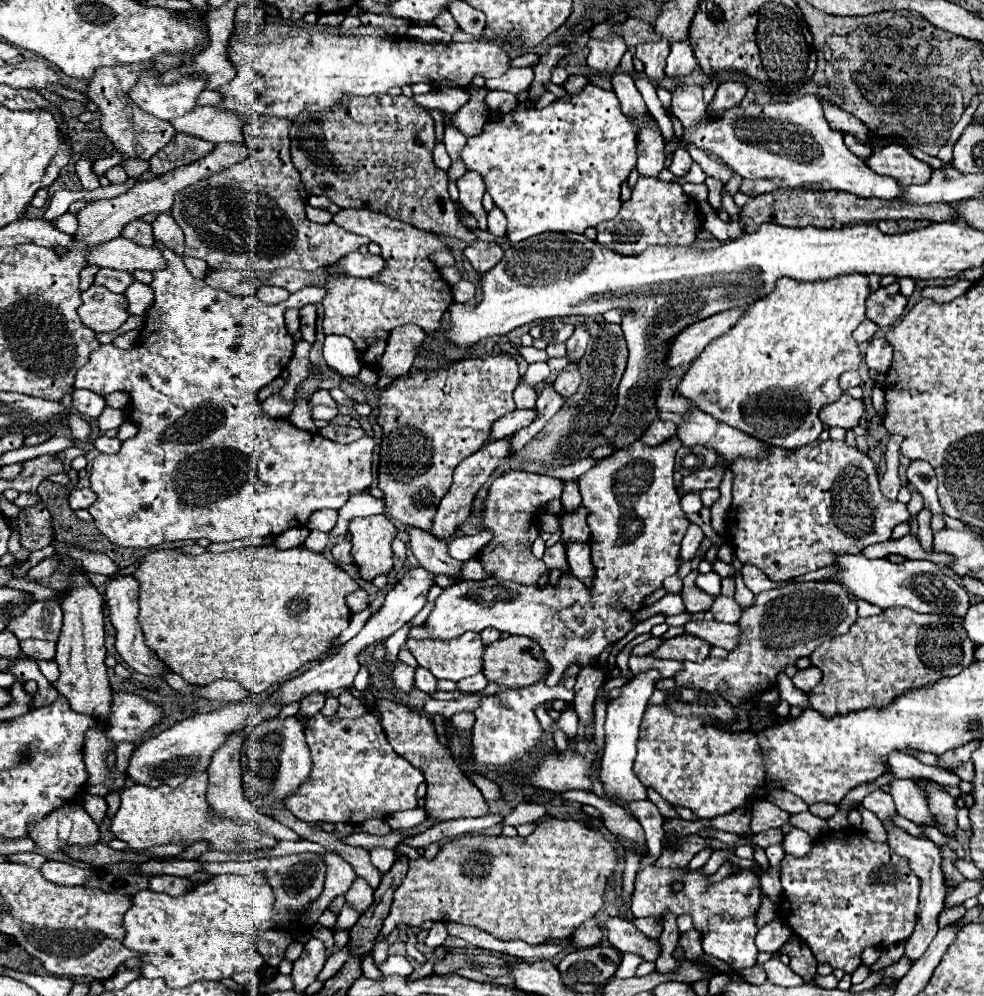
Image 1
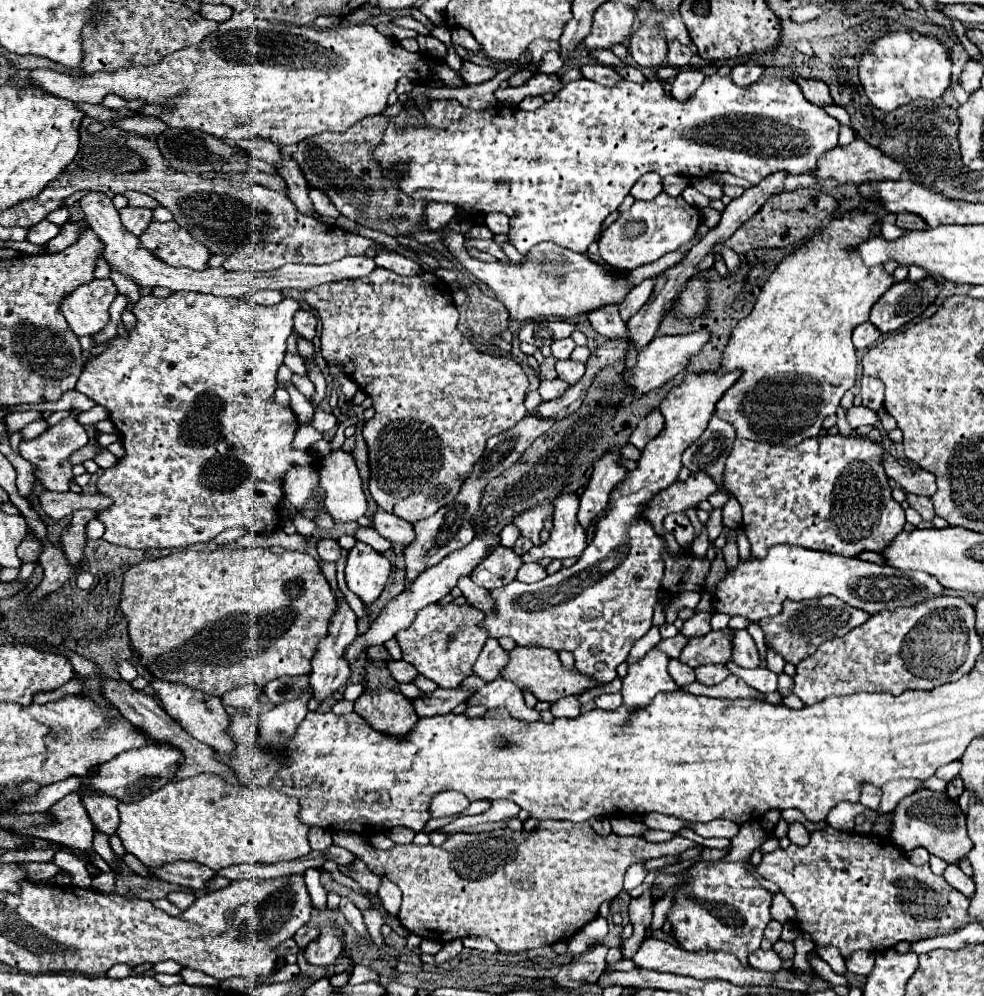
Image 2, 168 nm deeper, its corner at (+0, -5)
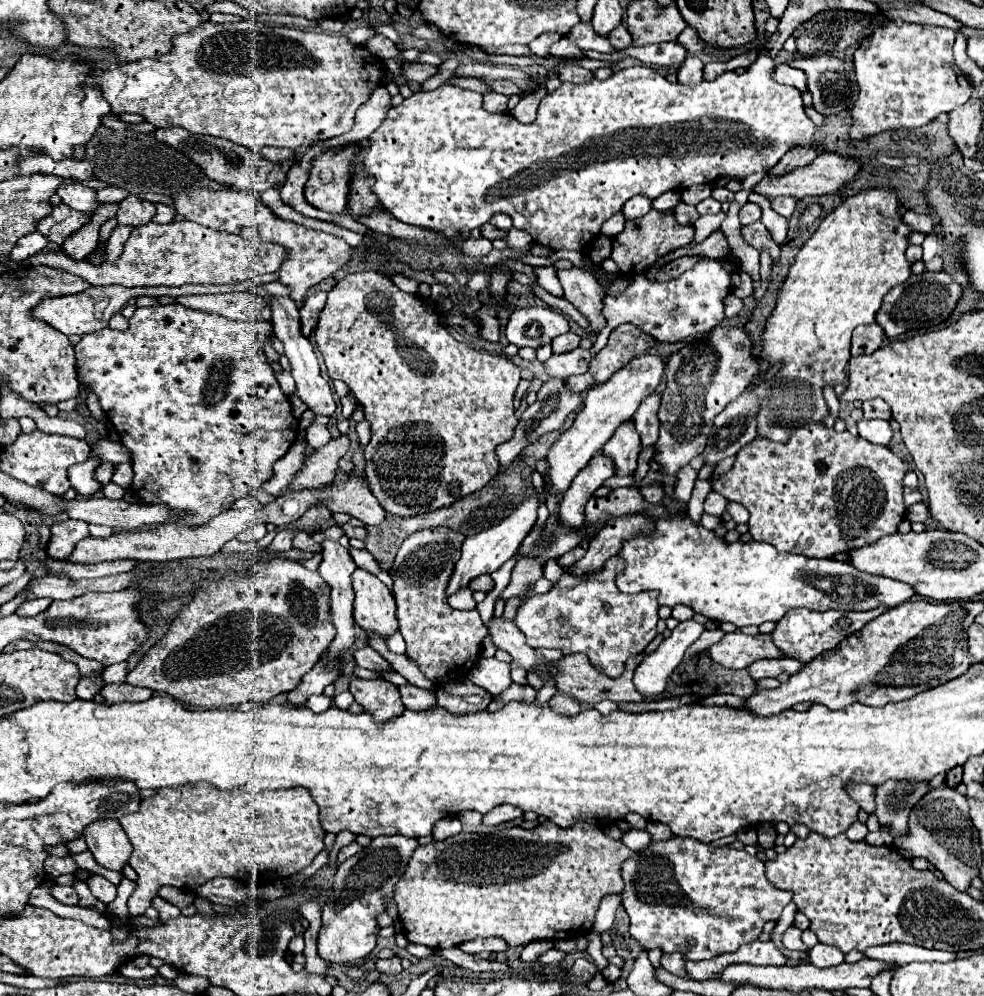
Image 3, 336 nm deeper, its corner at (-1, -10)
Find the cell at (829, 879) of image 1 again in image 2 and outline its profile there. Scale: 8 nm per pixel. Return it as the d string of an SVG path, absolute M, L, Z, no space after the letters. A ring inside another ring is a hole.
M826 825L822 831L810 835L806 847L790 845L788 849L776 849L762 857L758 873L774 881L782 893L790 899L796 909L796 925L802 933L810 935L816 947L834 945L840 949L842 957L848 959L854 951L882 953L900 941L920 941L932 935L950 933L964 927L968 919L968 899L950 887L944 877L930 871L930 865L912 865L904 853L890 857L886 851L886 841L880 837L864 837L852 831L834 831Z

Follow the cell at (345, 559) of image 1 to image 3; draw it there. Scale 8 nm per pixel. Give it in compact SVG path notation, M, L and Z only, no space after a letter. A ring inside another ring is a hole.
M297 530L293 536L293 548L305 550L305 552L321 552L321 544L317 544L307 532Z

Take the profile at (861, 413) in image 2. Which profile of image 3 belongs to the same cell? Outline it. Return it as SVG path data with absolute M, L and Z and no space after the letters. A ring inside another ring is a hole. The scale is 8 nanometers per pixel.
M863 418L861 422L857 422L857 428L859 428L859 436L871 444L889 446L893 438L893 430L887 420L865 420Z

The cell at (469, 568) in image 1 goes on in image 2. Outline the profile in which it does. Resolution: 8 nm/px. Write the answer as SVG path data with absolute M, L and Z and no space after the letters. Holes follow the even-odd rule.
M496 547L474 571L472 581L484 589L498 589L516 579L516 571L520 569L522 559L510 547Z

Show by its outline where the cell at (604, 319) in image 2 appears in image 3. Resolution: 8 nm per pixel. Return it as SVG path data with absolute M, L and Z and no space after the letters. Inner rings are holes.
M567 268L567 270L555 270L563 290L565 300L569 300L581 314L585 314L591 322L591 326L599 332L605 326L605 320L601 316L601 286L597 278L583 268Z

